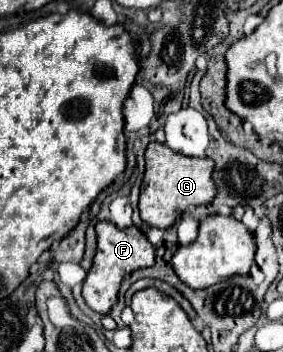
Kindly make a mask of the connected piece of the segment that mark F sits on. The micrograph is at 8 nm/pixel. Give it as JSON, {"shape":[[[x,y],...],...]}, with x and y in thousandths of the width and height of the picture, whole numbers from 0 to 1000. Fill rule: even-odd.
{"shape":[[[346,634],[339,668],[346,668],[346,713],[339,713],[339,730],[332,730],[332,753],[311,770],[311,787],[297,798],[290,838],[297,838],[318,878],[346,884],[353,895],[382,895],[396,866],[417,849],[431,793],[481,764],[537,759],[544,736],[551,736],[551,702],[473,639],[424,651],[403,634]]]}

